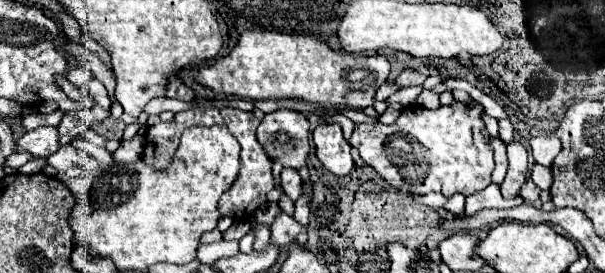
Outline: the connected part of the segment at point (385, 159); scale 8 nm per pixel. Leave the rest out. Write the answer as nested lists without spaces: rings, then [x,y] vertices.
[[[458,101],[436,111],[412,105],[402,109],[392,125],[358,125],[350,137],[350,145],[358,149],[362,161],[388,185],[406,195],[428,195],[434,191],[444,197],[452,197],[454,193],[468,197],[490,183],[494,169],[492,149],[488,145],[490,135],[480,113],[480,105],[468,107]]]

